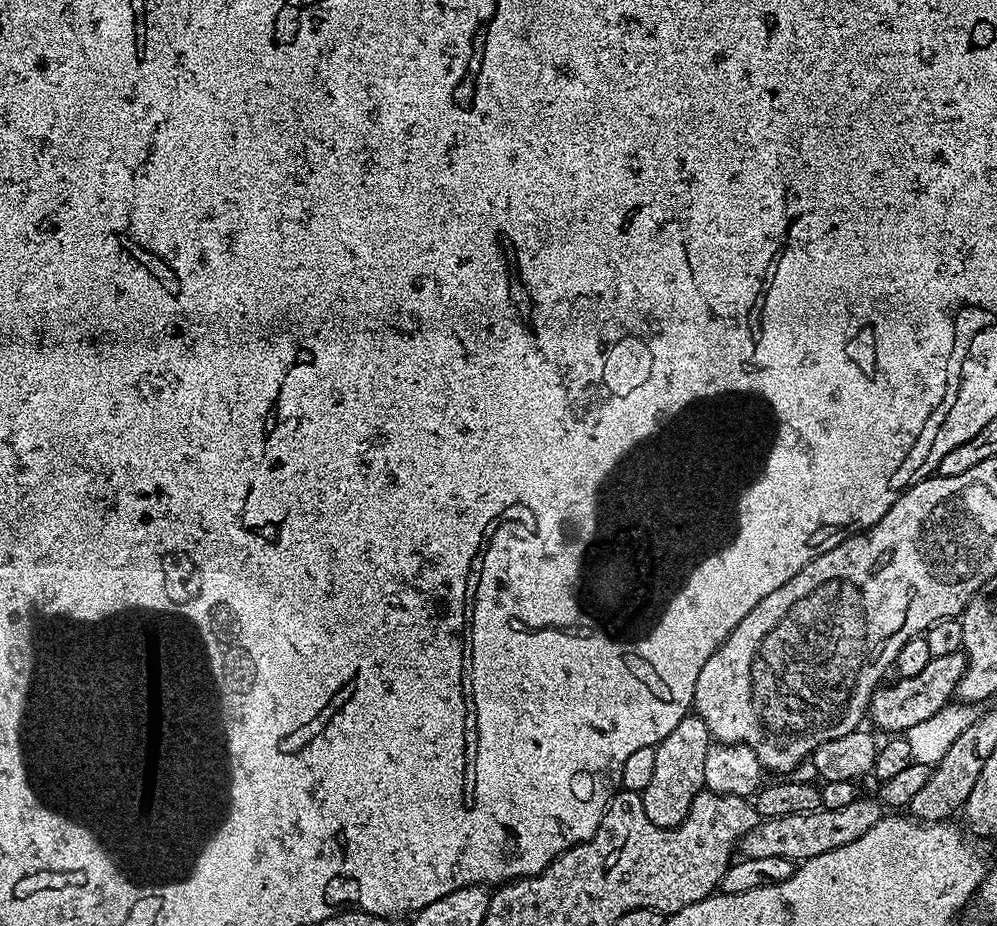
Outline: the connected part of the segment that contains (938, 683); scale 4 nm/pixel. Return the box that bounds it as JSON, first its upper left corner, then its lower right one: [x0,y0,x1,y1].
[868,651,966,734]

